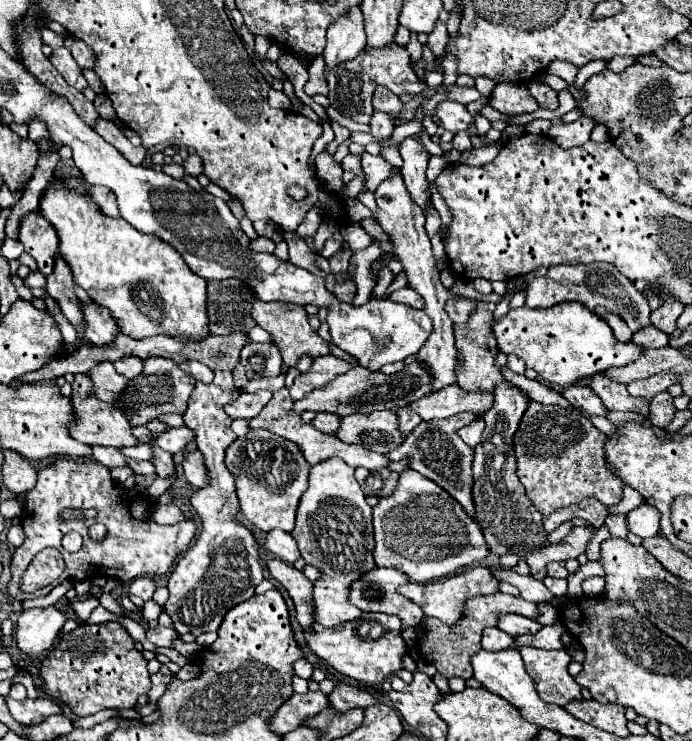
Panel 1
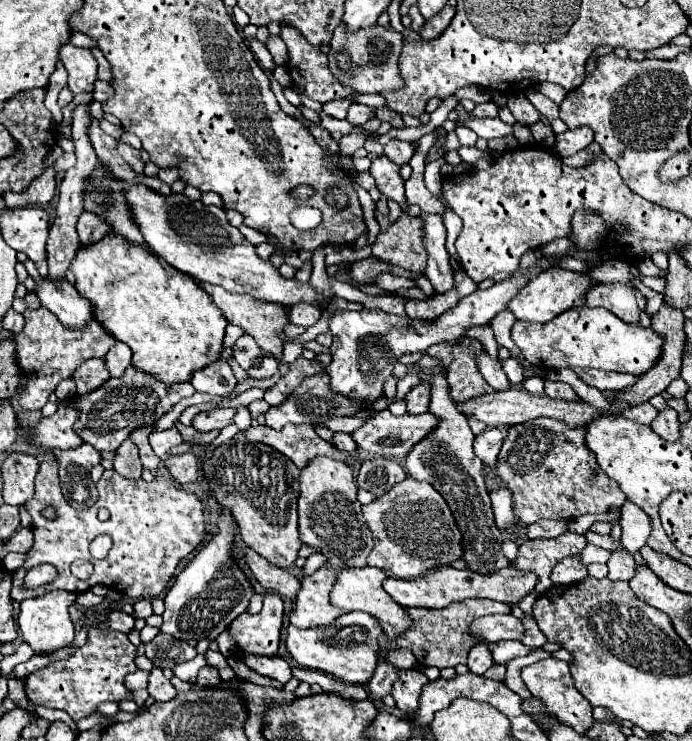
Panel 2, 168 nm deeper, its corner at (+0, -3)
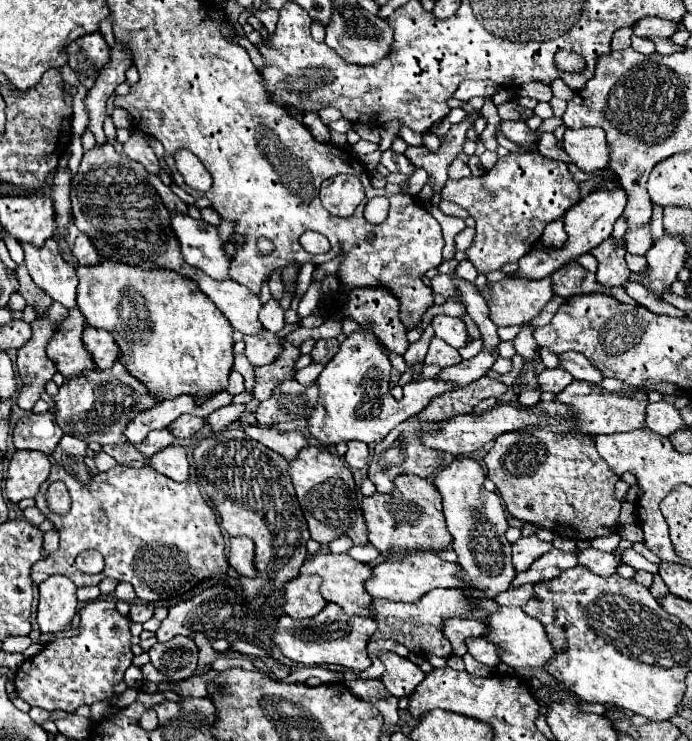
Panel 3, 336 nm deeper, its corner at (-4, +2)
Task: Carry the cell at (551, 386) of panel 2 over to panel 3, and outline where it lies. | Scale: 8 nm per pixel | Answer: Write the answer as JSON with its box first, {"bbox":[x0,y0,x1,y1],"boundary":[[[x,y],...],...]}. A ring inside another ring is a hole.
{"bbox":[537,367,573,395],"boundary":[[[557,367],[557,369],[543,369],[537,377],[539,377],[541,389],[549,391],[553,395],[561,393],[573,381],[571,373],[565,373],[565,369],[561,369],[561,367]]]}

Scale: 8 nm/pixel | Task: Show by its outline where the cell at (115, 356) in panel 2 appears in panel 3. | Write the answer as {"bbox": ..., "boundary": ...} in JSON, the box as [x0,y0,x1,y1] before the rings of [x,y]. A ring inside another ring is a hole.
{"bbox":[83,327,117,369],"boundary":[[[85,327],[83,331],[83,345],[89,351],[93,363],[99,369],[109,369],[113,367],[117,359],[117,343],[113,341],[113,335],[105,333],[103,329],[93,329]]]}

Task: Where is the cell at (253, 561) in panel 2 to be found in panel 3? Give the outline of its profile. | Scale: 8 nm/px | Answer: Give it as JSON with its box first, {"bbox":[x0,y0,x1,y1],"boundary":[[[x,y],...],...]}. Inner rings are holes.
{"bbox":[227,537,253,577],"boundary":[[[231,537],[227,561],[233,569],[237,569],[237,573],[251,577],[251,573],[253,573],[253,541],[249,537]]]}

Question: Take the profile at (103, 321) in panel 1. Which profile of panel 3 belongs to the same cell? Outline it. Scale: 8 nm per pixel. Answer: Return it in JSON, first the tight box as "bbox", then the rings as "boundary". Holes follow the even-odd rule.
{"bbox":[19,239,77,309],"boundary":[[[47,239],[43,247],[35,247],[31,243],[19,241],[25,251],[25,265],[31,279],[67,309],[75,307],[75,291],[77,291],[77,275],[75,269],[69,267],[55,243],[55,239]]]}

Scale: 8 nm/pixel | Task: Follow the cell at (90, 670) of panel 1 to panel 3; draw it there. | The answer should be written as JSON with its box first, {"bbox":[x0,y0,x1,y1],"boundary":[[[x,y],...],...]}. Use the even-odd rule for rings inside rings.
{"bbox":[13,599,133,713],"boundary":[[[105,599],[89,601],[85,607],[81,607],[79,615],[81,615],[79,635],[55,639],[55,641],[43,645],[43,649],[37,655],[25,659],[25,663],[17,669],[15,681],[13,681],[15,693],[29,705],[35,705],[35,707],[41,707],[47,711],[61,709],[61,711],[73,713],[79,705],[93,705],[95,701],[105,701],[107,697],[113,695],[113,685],[123,681],[123,675],[133,661],[129,619],[115,609],[113,601],[105,601]]]}

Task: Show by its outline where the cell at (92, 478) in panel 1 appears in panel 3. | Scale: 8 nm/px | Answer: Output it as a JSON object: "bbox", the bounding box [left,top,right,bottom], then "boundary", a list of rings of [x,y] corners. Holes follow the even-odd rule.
{"bbox":[31,465,229,603],"boundary":[[[61,465],[51,467],[51,475],[41,485],[37,497],[37,507],[41,513],[53,521],[55,529],[59,531],[61,543],[55,553],[51,553],[45,561],[33,565],[31,575],[35,583],[45,581],[47,577],[59,573],[69,577],[77,587],[85,585],[99,585],[103,577],[113,577],[117,581],[127,581],[133,585],[137,597],[145,603],[157,603],[157,601],[171,601],[205,579],[223,579],[227,575],[229,563],[225,559],[225,541],[219,531],[219,525],[215,521],[215,513],[209,507],[209,503],[201,497],[201,491],[195,481],[177,483],[169,477],[161,477],[159,473],[153,473],[149,465],[143,465],[139,469],[115,465],[109,471],[97,473],[91,479],[91,485],[83,485],[79,479],[71,477]],[[53,481],[63,481],[71,495],[71,511],[67,515],[57,515],[47,507],[47,489]],[[85,549],[97,549],[105,557],[105,569],[99,575],[87,575],[75,567],[75,557]]]}

